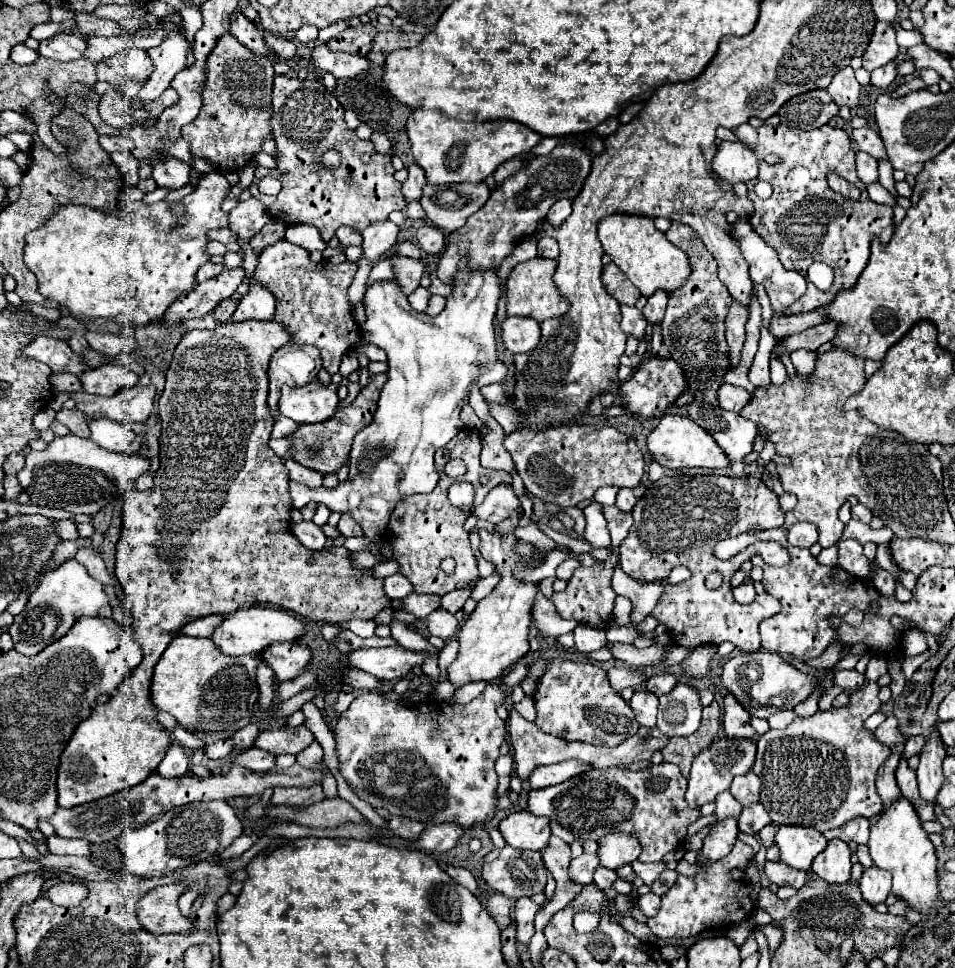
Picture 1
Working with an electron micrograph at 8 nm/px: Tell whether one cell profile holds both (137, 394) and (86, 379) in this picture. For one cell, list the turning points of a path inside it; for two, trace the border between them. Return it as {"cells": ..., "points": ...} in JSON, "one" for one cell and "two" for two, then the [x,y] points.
{"cells":"two","points":[[82,390],[95,396],[112,397],[112,395],[115,395],[120,390],[137,385],[139,382]]}

